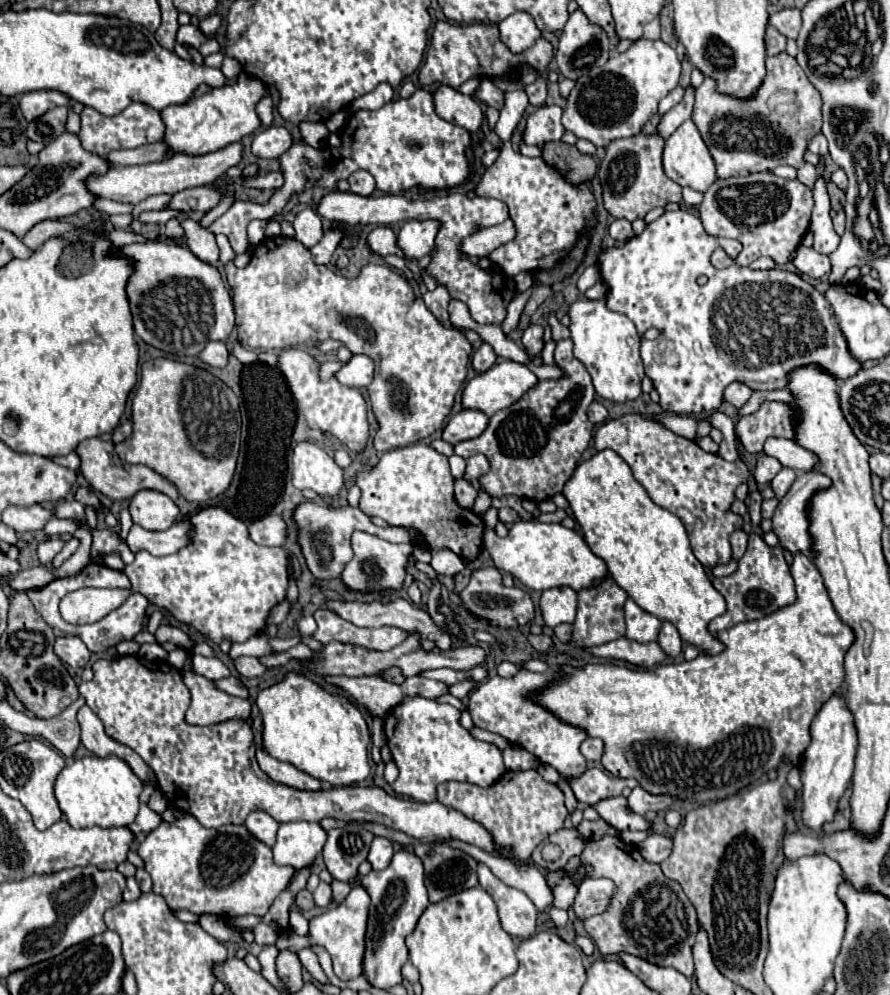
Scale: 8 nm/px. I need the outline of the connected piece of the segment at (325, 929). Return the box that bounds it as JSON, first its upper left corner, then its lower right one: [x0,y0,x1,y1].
[277,885,369,979]

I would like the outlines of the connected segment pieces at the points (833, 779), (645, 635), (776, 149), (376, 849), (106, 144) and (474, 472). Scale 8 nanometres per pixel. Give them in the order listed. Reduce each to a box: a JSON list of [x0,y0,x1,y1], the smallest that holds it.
[[801,695,857,831],[625,599,661,643],[693,53,821,177],[367,837,393,869],[79,103,165,155],[465,453,489,483]]

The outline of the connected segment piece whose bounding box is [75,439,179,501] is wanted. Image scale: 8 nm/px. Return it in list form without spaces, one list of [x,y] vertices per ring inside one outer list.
[[[85,439],[75,447],[75,453],[81,459],[81,475],[85,477],[85,481],[97,491],[103,493],[109,499],[131,499],[137,491],[141,489],[157,489],[163,491],[165,495],[169,495],[173,501],[177,501],[179,493],[177,489],[165,481],[159,473],[155,473],[153,469],[145,467],[145,465],[129,465],[129,463],[121,463],[121,459],[117,457],[115,449],[113,449],[113,441],[101,441],[101,439]]]

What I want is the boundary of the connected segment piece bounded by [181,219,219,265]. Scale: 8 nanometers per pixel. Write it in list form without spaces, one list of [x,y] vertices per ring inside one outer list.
[[[183,219],[181,221],[187,237],[187,247],[197,255],[201,261],[215,265],[219,259],[219,247],[215,241],[215,235],[209,229],[201,229],[201,225],[193,219]]]

